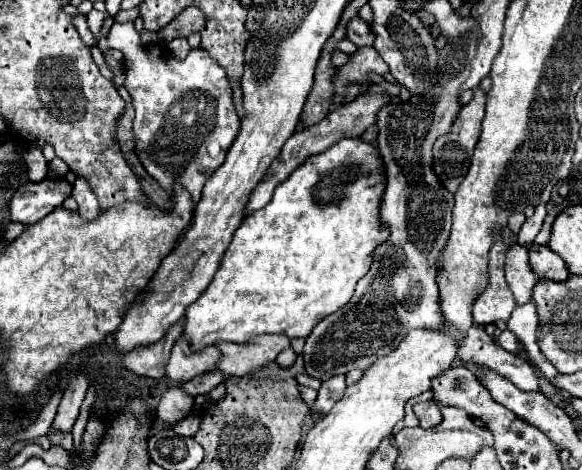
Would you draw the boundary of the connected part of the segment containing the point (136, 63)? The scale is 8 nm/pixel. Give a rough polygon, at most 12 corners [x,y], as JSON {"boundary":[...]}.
{"boundary":[[113,23],[135,153],[197,203],[239,117],[225,69]]}

